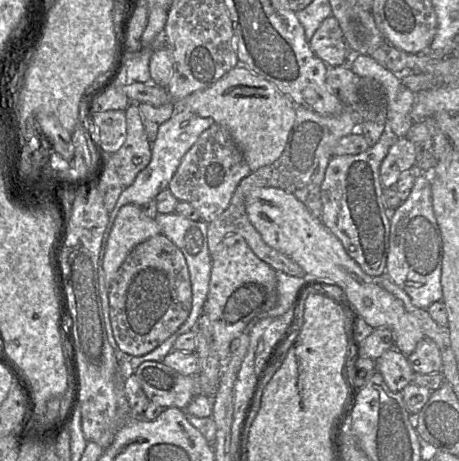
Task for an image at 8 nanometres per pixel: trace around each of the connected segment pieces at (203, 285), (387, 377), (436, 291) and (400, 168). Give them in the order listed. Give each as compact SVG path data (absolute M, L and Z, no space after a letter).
M176 212L170 214L158 213L155 217L155 220L161 228L161 234L164 234L168 239L170 239L181 250L185 257L192 288L192 307L188 318L173 335L171 335L167 340L165 340L161 345L159 345L150 353L144 356L131 358L130 366L133 370L133 374L135 370L141 365L141 363L145 361L162 362L163 359L172 350L174 350L173 346L178 337L193 329L196 321L203 313L203 306L205 304L209 289L212 259L208 249L208 223L203 220L190 220L180 214L177 214Z
M396 348L387 350L375 360L375 370L382 375L385 384L392 392L400 392L412 382L414 374L407 356Z
M418 173L407 199L390 214L389 249L386 262L386 273L389 278L407 293L414 306L421 309L427 309L433 302L442 300L443 294L441 286L443 242L433 211L431 179L429 173Z
M398 138L390 147L380 166L380 180L384 188L395 186L402 172L415 168L417 146L405 138Z

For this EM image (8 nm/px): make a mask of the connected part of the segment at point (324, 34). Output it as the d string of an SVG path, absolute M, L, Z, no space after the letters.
M334 16L325 18L310 40L310 48L329 67L343 66L352 58L342 30Z

